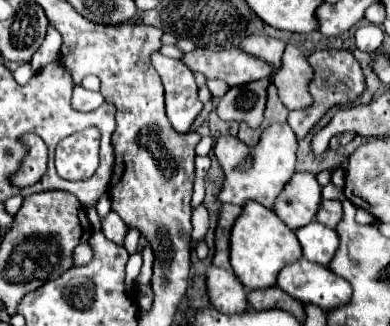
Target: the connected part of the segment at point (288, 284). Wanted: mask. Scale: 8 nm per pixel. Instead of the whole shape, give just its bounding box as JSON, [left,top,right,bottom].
[276,258,352,310]

